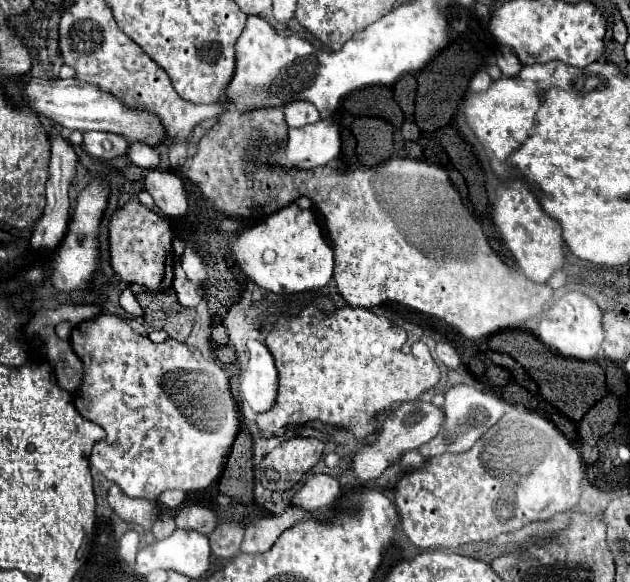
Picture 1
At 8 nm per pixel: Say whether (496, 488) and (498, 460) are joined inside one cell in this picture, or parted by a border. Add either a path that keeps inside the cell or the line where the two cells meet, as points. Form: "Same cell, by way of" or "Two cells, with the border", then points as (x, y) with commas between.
Same cell, by way of (502, 475)

